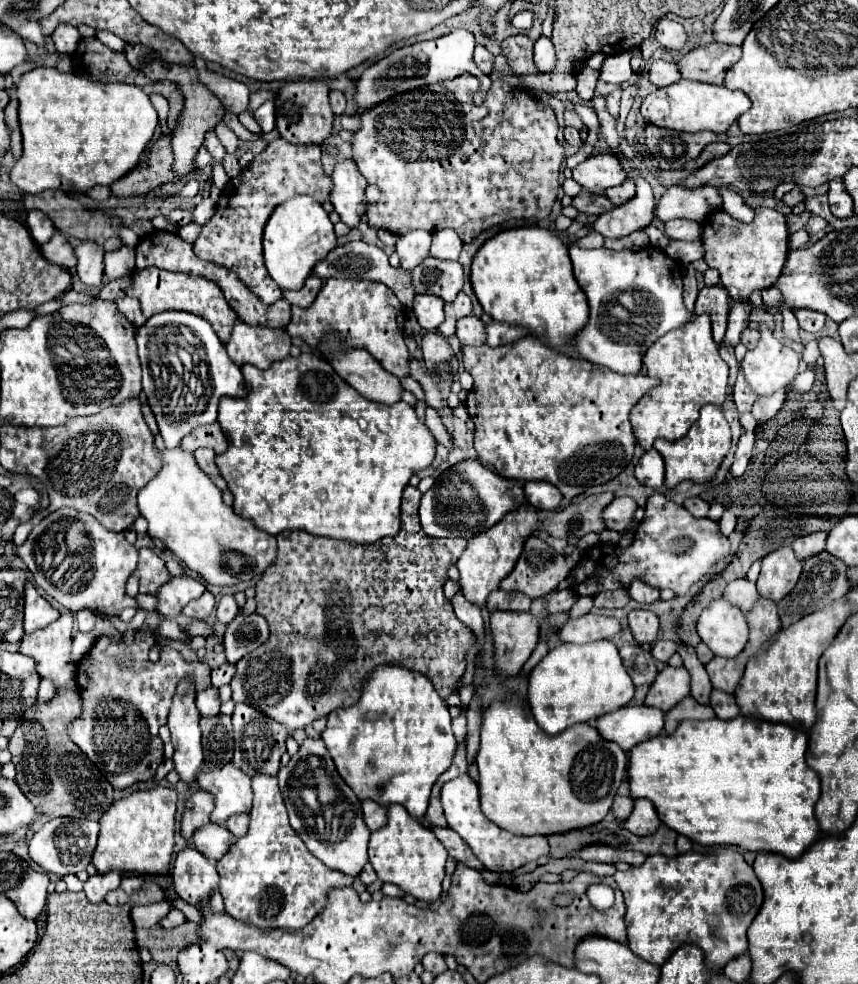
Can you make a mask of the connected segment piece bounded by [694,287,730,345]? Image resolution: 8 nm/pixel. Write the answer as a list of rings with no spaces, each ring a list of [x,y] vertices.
[[[704,287],[698,293],[696,299],[696,309],[694,315],[710,315],[712,321],[712,337],[716,345],[722,343],[724,333],[726,333],[726,323],[728,323],[728,293],[722,287]]]

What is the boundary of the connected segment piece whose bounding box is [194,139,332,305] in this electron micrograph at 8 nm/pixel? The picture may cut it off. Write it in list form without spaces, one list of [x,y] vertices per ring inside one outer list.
[[[274,139],[268,147],[256,155],[254,163],[244,169],[236,179],[230,179],[220,195],[220,205],[214,217],[202,229],[200,237],[194,241],[194,251],[198,257],[232,269],[264,303],[276,303],[282,299],[282,291],[270,279],[264,267],[262,255],[262,233],[272,211],[294,195],[310,195],[318,203],[330,199],[332,179],[324,171],[320,161],[318,145],[294,145],[284,139]]]

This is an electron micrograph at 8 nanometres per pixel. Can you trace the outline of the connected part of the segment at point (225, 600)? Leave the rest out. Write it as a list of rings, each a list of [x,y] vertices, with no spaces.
[[[224,595],[220,601],[218,601],[218,607],[216,607],[216,615],[218,615],[218,621],[220,623],[230,623],[236,615],[238,615],[238,605],[234,601],[232,595]]]

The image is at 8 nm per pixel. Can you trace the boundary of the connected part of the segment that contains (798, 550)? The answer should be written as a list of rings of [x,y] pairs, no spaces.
[[[810,533],[806,537],[798,537],[792,547],[794,547],[794,553],[800,561],[808,559],[808,557],[814,557],[818,553],[824,551],[824,543],[826,543],[826,533]]]

